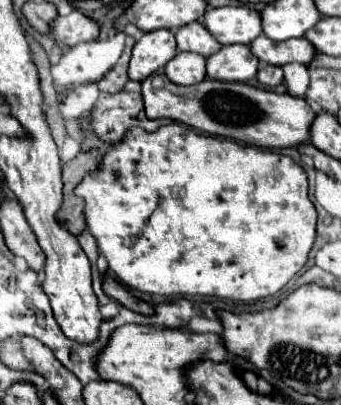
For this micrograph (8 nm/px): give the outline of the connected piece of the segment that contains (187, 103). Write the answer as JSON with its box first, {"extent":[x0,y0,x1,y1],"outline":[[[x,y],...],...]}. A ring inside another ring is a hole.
{"extent":[142,73,316,147],"outline":[[[152,73],[142,81],[144,111],[150,119],[172,119],[196,127],[208,135],[228,137],[258,147],[298,147],[308,143],[310,125],[316,117],[302,97],[250,87],[246,83],[226,83],[204,79],[194,85],[174,85],[164,73]]]}

